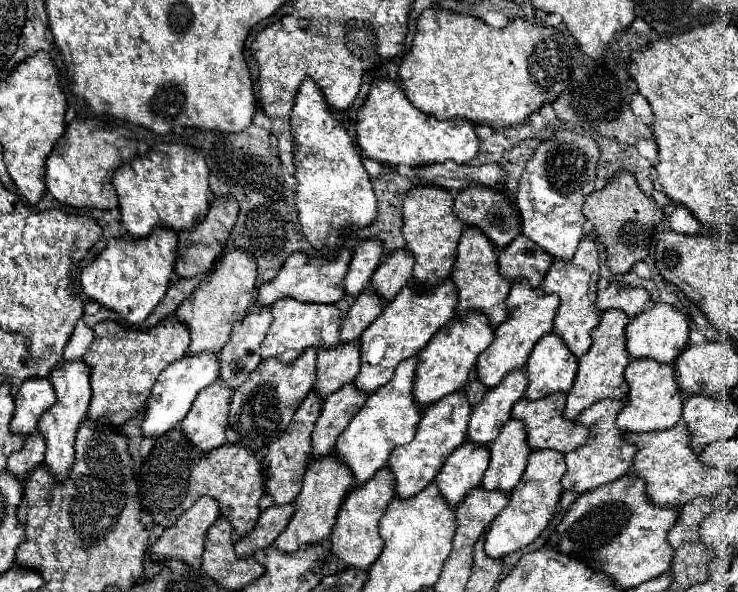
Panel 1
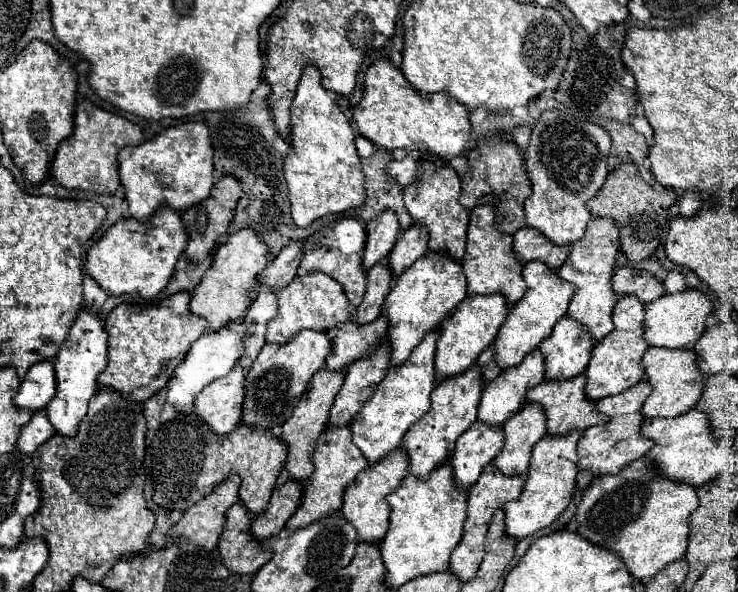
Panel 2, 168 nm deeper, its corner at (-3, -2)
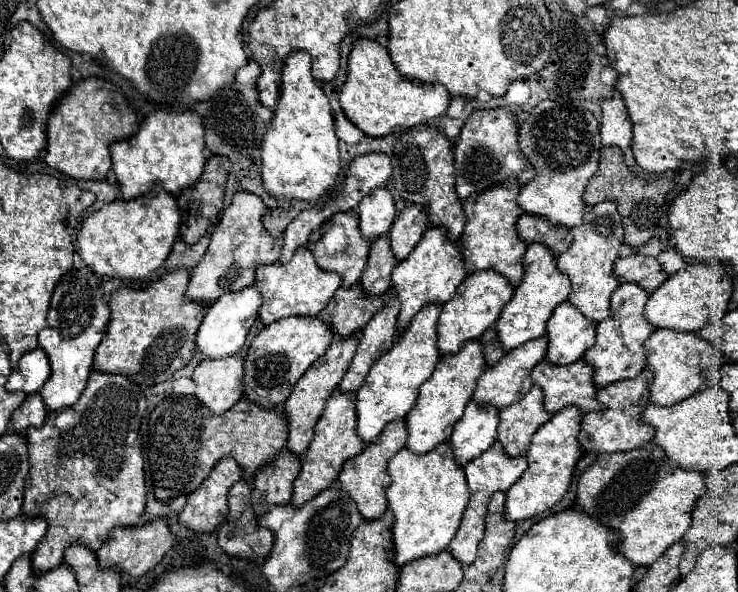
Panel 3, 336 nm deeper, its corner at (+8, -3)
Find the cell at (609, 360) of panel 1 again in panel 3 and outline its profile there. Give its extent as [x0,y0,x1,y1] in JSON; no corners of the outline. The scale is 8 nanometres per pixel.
[584,283,654,387]

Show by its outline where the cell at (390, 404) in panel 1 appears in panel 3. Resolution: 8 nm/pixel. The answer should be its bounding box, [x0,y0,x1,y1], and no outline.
[356,305,440,445]

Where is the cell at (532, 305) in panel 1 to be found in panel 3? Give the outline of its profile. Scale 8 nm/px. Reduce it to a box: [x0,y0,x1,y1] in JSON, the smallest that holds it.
[496,243,570,353]

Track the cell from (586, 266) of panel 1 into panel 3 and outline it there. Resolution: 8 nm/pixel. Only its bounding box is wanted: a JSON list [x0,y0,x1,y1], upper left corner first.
[556,201,624,323]

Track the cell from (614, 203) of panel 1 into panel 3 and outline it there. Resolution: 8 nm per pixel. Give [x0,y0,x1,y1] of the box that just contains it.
[584,147,674,247]

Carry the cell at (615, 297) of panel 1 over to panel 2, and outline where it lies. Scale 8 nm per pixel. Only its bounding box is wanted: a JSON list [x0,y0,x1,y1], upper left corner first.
[613,266,665,304]

